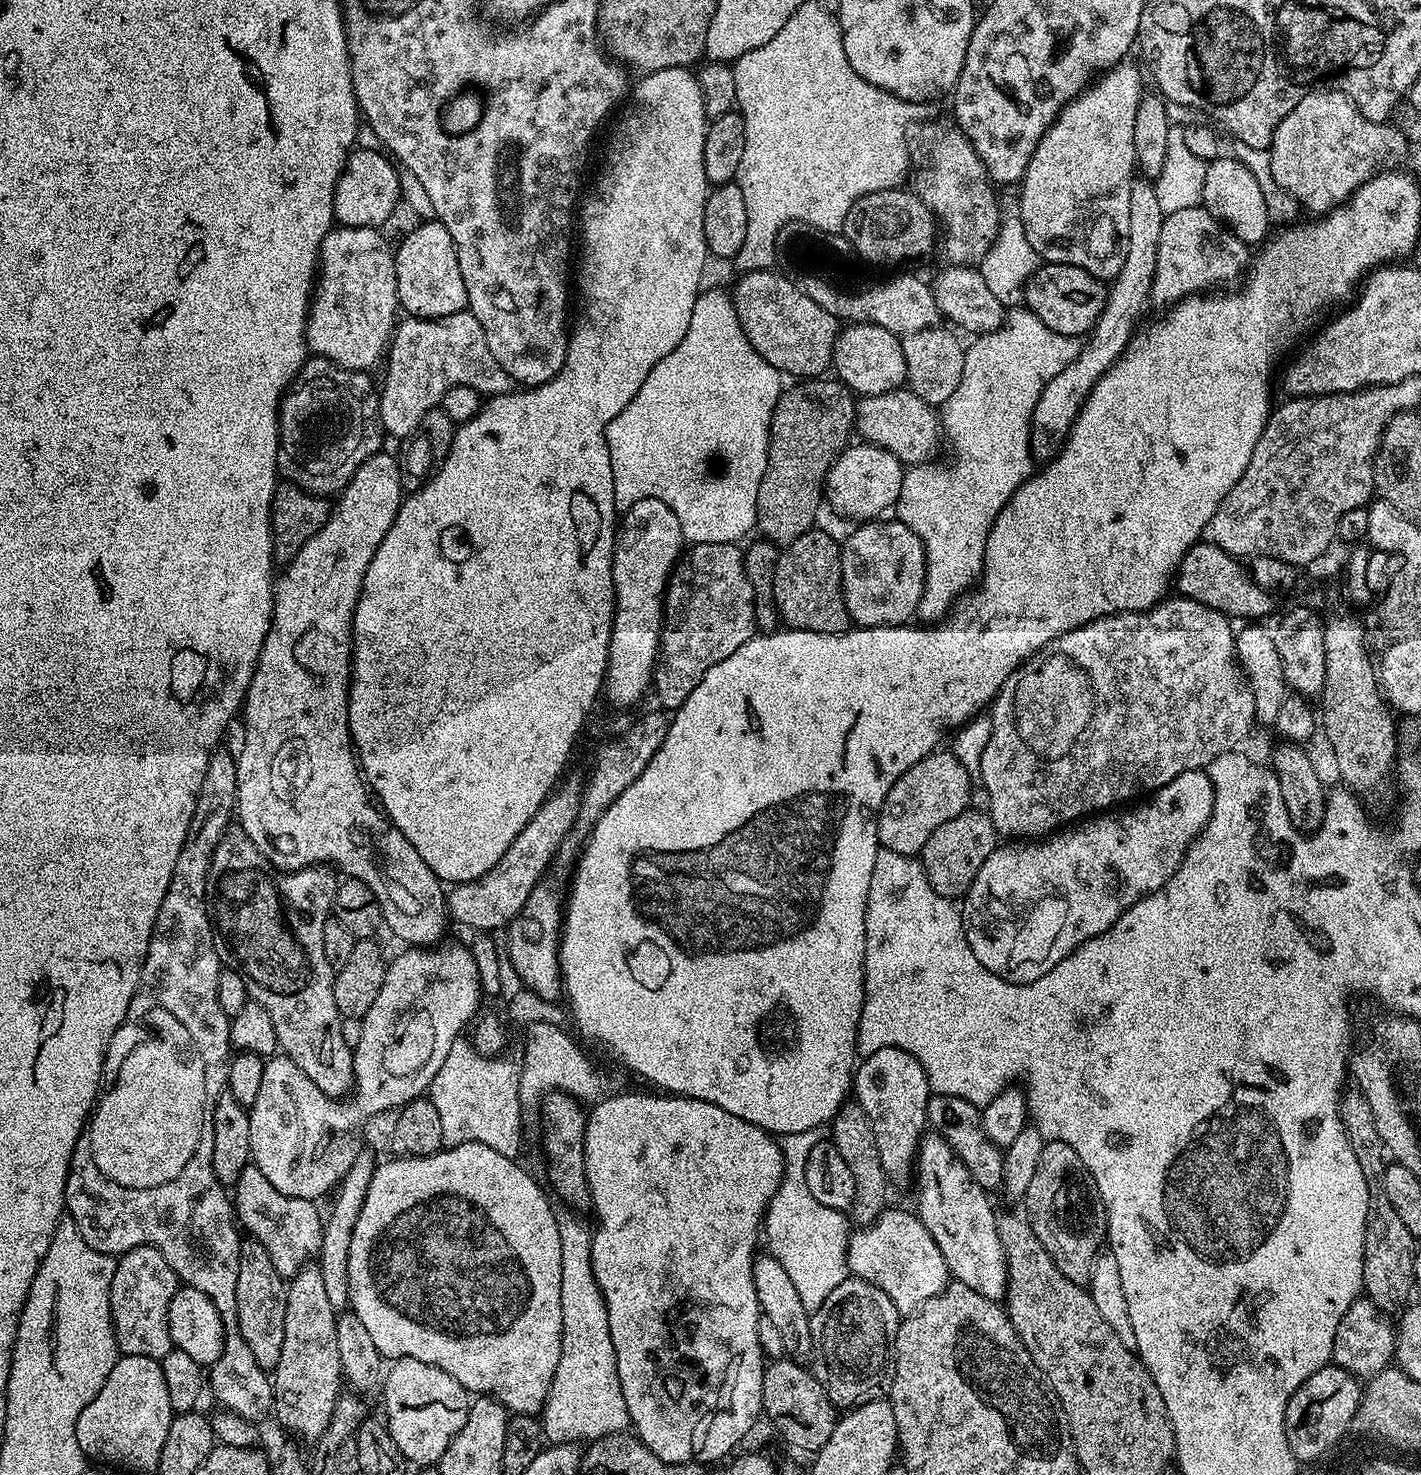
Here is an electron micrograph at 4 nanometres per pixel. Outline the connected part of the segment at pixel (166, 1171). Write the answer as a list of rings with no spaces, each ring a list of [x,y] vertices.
[[[199,1063],[193,1068],[154,1068],[154,1084],[134,1084],[134,1086],[113,1086],[99,1097],[96,1107],[100,1110],[100,1116],[96,1118],[96,1128],[92,1128],[92,1144],[96,1144],[96,1160],[100,1160],[100,1168],[108,1172],[108,1176],[114,1177],[115,1182],[127,1188],[153,1188],[162,1186],[186,1167],[186,1162],[194,1154],[198,1146],[198,1138],[202,1134],[202,1122],[206,1118],[206,1112],[201,1107],[203,1100],[203,1084],[201,1083],[202,1070]]]

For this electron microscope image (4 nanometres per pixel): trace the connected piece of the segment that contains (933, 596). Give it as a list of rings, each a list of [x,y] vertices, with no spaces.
[[[1026,306],[1009,307],[1004,317],[1004,322],[1000,327],[995,328],[993,332],[981,332],[973,340],[976,341],[964,348],[965,365],[962,368],[961,382],[958,383],[958,386],[954,389],[954,394],[947,398],[938,412],[943,439],[946,441],[946,444],[952,447],[952,461],[949,464],[925,462],[909,467],[904,473],[900,497],[897,498],[894,505],[894,512],[897,512],[895,515],[898,517],[898,520],[908,526],[910,530],[914,530],[914,534],[918,534],[918,538],[921,539],[922,546],[925,548],[925,586],[915,613],[924,622],[939,622],[943,620],[952,611],[956,601],[979,581],[980,572],[984,568],[986,538],[994,526],[994,518],[998,518],[1002,506],[1006,506],[1006,502],[1010,502],[1010,498],[1016,493],[1018,486],[1022,486],[1024,481],[1033,475],[1034,472],[1034,467],[1032,468],[1032,464],[1034,465],[1034,457],[1032,455],[1032,411],[1034,406],[1038,402],[1042,390],[1048,385],[1050,380],[1057,376],[1067,364],[1074,362],[1078,358],[1082,347],[1081,337],[1063,336],[1054,330],[1050,330]]]

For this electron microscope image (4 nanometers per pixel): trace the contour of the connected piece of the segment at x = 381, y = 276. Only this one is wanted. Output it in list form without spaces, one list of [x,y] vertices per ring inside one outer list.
[[[333,227],[326,234],[320,247],[320,263],[314,285],[308,328],[304,339],[311,351],[321,360],[328,360],[340,370],[363,372],[372,370],[376,363],[381,363],[391,341],[392,333],[398,323],[398,278],[396,277],[396,253],[393,245],[388,245],[383,231],[374,228]]]

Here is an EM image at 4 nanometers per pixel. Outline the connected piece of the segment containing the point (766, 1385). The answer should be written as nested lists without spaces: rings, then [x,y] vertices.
[[[783,1358],[767,1365],[762,1378],[762,1412],[772,1419],[780,1436],[792,1448],[800,1452],[815,1454],[826,1442],[830,1442],[830,1434],[834,1434],[834,1426],[838,1419],[838,1409],[832,1403],[826,1390],[818,1382],[815,1374],[803,1368],[803,1363],[792,1358]]]

